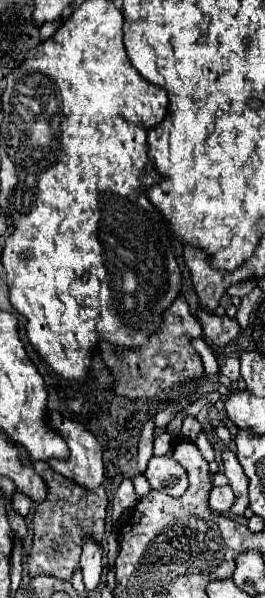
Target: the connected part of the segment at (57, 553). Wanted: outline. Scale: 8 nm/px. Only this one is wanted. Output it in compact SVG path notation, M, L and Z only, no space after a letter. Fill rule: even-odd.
M38 461L34 463L36 473L46 481L48 485L48 497L42 501L32 517L32 533L34 543L28 555L28 575L52 575L62 581L72 581L74 571L78 569L80 551L84 545L84 535L94 539L98 545L102 545L104 539L104 517L106 517L106 493L104 487L98 487L96 491L86 491L80 485L72 483L70 479L58 475L48 463ZM56 533L62 533L64 539L58 543Z

